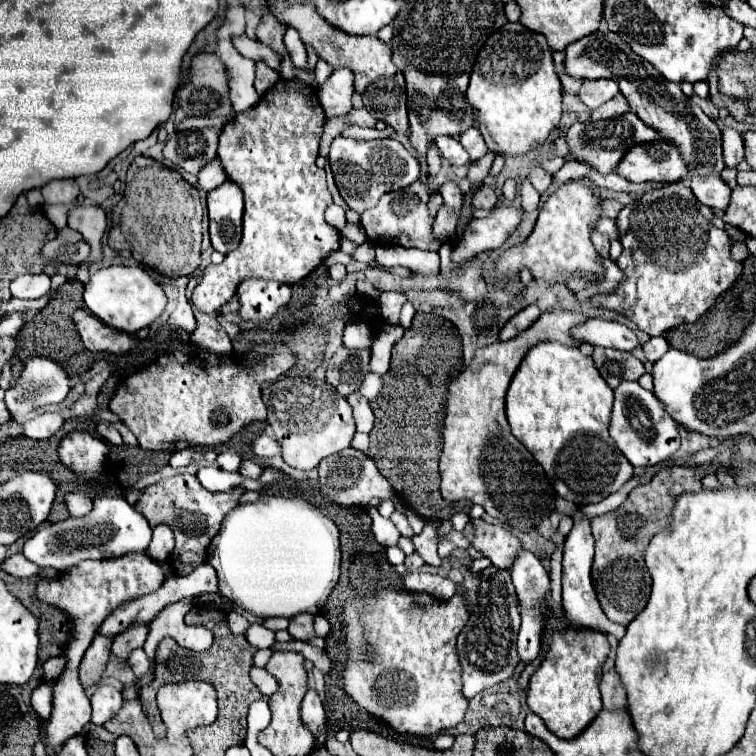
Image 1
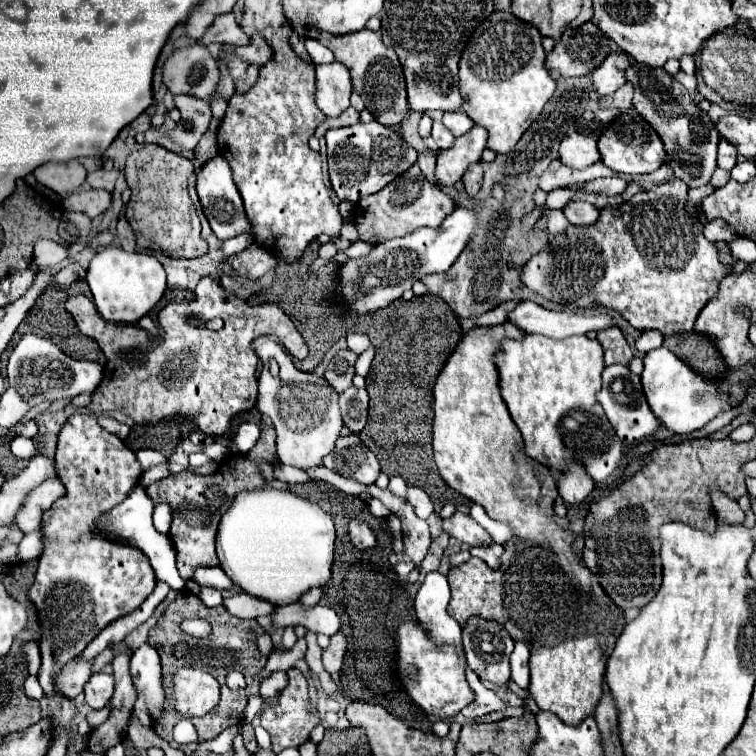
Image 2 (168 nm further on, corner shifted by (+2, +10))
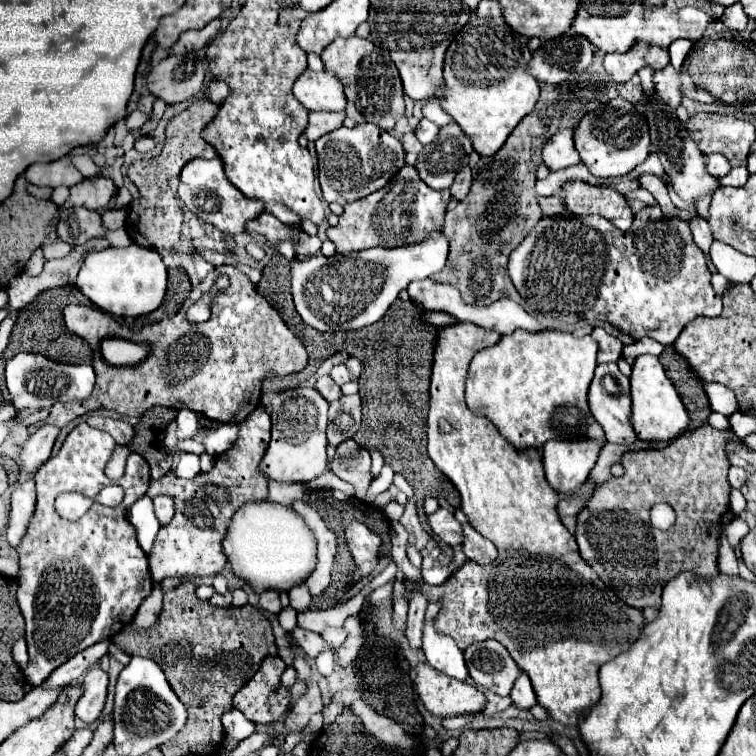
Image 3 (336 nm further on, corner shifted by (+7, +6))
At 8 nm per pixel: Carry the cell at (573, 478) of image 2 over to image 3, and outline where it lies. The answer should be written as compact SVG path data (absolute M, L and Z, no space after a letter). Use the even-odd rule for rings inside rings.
M547 441L543 465L551 487L561 495L575 493L587 481L601 447L599 441Z

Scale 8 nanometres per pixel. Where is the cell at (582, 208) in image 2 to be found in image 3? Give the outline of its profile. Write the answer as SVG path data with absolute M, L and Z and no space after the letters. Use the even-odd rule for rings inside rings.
M561 195L537 197L537 203L539 203L539 207L541 207L543 215L557 215L557 213L563 213L563 211L565 211L565 205L563 205Z

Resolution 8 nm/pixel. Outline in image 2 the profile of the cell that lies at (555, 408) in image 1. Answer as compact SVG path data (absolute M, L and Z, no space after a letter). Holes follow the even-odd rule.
M528 335L518 341L504 341L496 351L496 367L502 399L506 401L510 415L522 433L524 451L530 457L560 473L568 469L566 461L582 463L594 483L602 483L616 473L624 459L624 445L616 437L602 411L602 405L596 399L596 393L602 389L604 371L604 351L598 341L588 339L586 335L576 335L562 341L544 335Z

